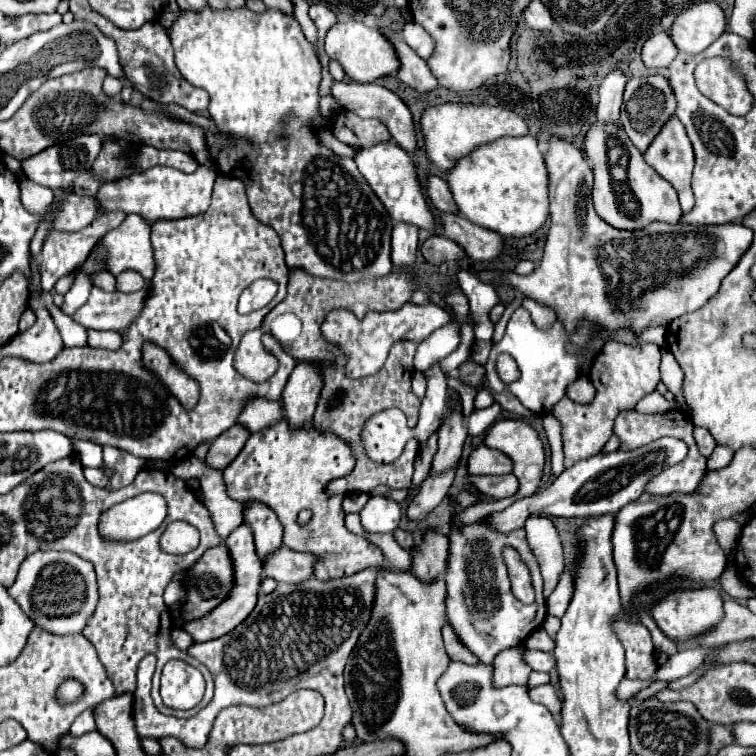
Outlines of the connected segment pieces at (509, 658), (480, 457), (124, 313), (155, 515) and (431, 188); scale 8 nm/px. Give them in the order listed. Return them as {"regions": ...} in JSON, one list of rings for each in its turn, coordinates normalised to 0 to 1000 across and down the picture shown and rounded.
{"regions":[[[[683,854],[675,860],[664,860],[656,873],[651,876],[651,905],[656,910],[667,910],[667,907],[696,907],[698,905],[698,894],[704,889],[704,884],[696,878],[693,873],[693,857]]],[[[635,590],[619,606],[619,624],[632,627],[632,630],[677,627],[677,608],[661,595]]],[[[122,378],[119,394],[95,417],[106,431],[130,431],[130,437],[164,439],[190,410],[196,394],[196,380],[177,389],[164,386],[138,386]]],[[[183,653],[132,683],[132,709],[140,717],[175,717],[206,701],[220,685],[220,664],[212,653]]],[[[569,233],[566,235],[566,262],[574,270],[574,275],[579,275],[585,283],[606,283],[606,272],[598,262],[598,254],[590,238],[579,233]]]]}

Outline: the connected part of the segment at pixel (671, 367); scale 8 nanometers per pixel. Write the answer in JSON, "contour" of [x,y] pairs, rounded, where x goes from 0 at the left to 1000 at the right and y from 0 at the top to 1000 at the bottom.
{"contour":[[[876,460],[876,476],[873,476],[873,500],[881,508],[881,513],[894,524],[897,532],[902,532],[902,503],[905,495],[892,476],[892,471],[884,466],[884,460]]]}

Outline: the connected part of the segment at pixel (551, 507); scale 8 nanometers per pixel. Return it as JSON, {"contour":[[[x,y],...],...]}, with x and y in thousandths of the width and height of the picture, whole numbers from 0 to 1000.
{"contour":[[[870,579],[854,590],[841,595],[812,595],[794,598],[775,608],[767,608],[757,619],[749,619],[728,646],[709,651],[704,656],[683,661],[675,672],[656,677],[646,685],[648,696],[656,696],[661,704],[677,704],[690,698],[696,685],[704,680],[725,680],[725,683],[794,683],[794,680],[815,680],[823,669],[841,661],[857,635],[862,635],[876,622],[897,614],[907,603],[910,590],[894,579]]]}

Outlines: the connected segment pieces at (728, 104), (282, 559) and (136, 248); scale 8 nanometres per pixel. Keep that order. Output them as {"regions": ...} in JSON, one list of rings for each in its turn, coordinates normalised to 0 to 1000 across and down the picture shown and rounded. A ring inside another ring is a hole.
{"regions":[[[[937,77],[929,85],[923,85],[923,90],[921,90],[921,111],[923,111],[923,116],[926,116],[926,122],[931,127],[947,132],[950,138],[955,138],[963,148],[968,148],[971,152],[987,152],[995,144],[996,127],[988,119],[984,103],[967,91],[967,81],[963,77]]],[[[373,722],[349,743],[349,762],[362,765],[368,772],[397,772],[415,762],[418,741],[418,733],[389,730]]],[[[169,283],[167,291],[135,315],[138,344],[143,344],[143,360],[156,365],[161,357],[175,354],[188,360],[193,370],[204,362],[204,331],[198,323],[198,302],[193,294]]]]}

